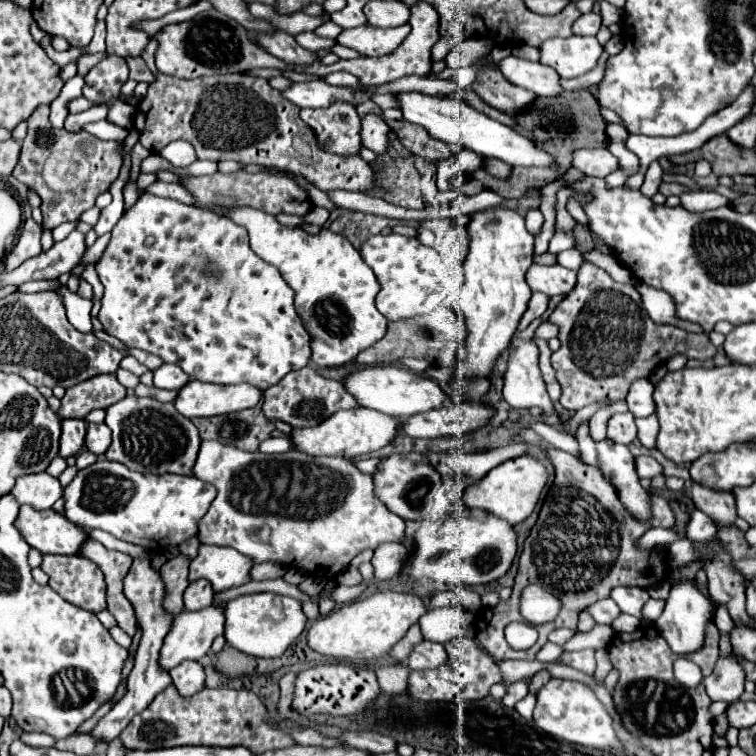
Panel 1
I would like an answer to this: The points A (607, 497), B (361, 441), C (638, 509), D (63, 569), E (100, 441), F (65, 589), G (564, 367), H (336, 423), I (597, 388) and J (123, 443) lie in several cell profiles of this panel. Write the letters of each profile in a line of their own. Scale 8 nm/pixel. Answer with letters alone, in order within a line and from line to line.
A
B H
C
D F
E
G I
J

